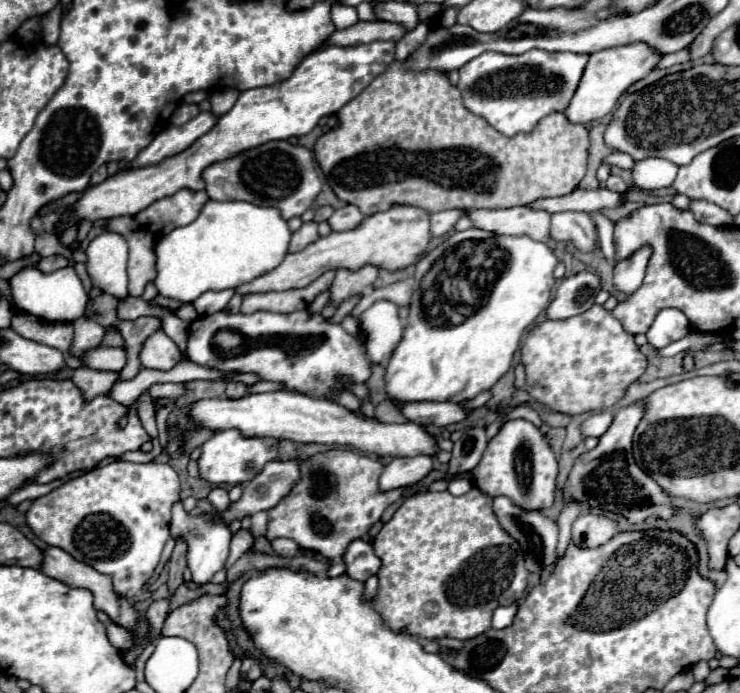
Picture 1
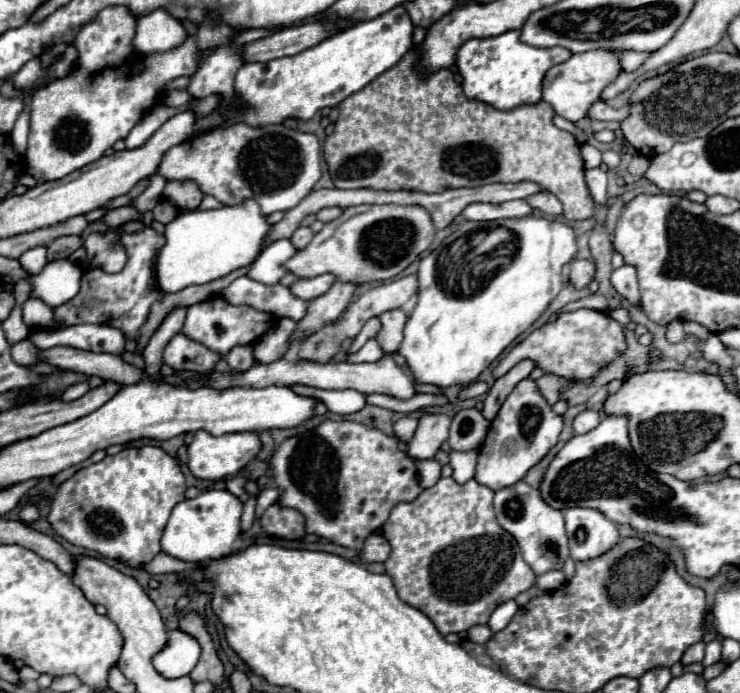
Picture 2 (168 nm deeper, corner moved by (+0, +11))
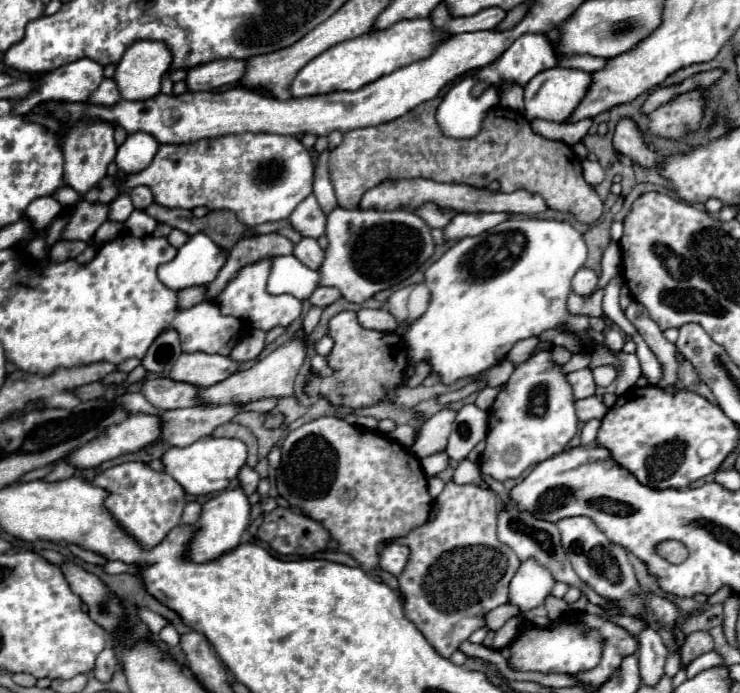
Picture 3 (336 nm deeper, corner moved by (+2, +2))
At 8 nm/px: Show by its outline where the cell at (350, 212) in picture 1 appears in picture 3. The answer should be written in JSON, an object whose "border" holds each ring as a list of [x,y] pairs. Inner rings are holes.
{"border":[[[308,195],[290,215],[290,225],[302,237],[322,237],[326,229],[326,213],[320,209],[314,195]]]}

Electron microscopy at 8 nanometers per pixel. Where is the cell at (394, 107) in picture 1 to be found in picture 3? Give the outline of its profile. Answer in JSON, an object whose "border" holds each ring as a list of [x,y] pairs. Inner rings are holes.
{"border":[[[434,97],[382,127],[356,129],[344,135],[344,141],[330,151],[332,185],[340,207],[356,209],[362,193],[386,179],[422,177],[436,179],[438,183],[466,183],[474,187],[488,187],[498,179],[500,191],[504,193],[526,189],[542,195],[550,209],[572,213],[582,223],[592,225],[598,221],[602,201],[594,187],[584,181],[572,147],[532,133],[522,113],[500,105],[488,111],[482,131],[474,139],[448,139],[440,133],[434,119],[440,101],[440,97]]]}

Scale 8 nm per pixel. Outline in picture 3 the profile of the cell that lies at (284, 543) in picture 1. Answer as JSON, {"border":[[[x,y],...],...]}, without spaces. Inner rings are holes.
{"border":[[[276,507],[264,515],[264,521],[258,529],[258,539],[268,543],[270,549],[280,555],[310,557],[326,549],[330,533],[310,517]]]}

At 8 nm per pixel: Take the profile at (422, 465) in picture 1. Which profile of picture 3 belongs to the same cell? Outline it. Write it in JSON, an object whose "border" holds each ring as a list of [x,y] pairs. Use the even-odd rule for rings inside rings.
{"border":[[[442,409],[436,415],[432,415],[430,419],[426,419],[426,423],[418,431],[416,443],[412,445],[412,453],[418,459],[424,459],[432,453],[444,451],[446,441],[448,441],[448,433],[452,431],[454,417],[456,417],[454,409]]]}

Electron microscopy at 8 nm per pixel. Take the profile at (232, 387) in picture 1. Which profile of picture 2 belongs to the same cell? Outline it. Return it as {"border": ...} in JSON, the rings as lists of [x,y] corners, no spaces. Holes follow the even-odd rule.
{"border":[[[252,346],[234,348],[234,352],[230,352],[230,356],[226,356],[226,362],[228,362],[232,372],[246,372],[246,370],[250,370],[254,366]]]}

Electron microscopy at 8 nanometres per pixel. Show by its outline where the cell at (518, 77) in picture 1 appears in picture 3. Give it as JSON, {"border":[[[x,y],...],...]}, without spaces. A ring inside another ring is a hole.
{"border":[[[526,33],[500,59],[476,73],[474,95],[480,95],[488,85],[500,87],[504,79],[526,85],[536,73],[552,69],[554,65],[556,55],[548,37],[542,33]]]}

